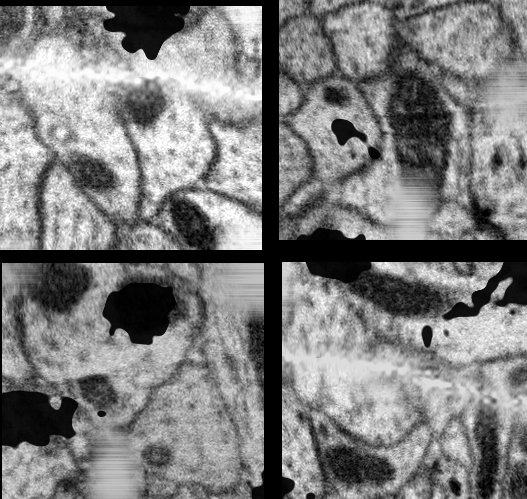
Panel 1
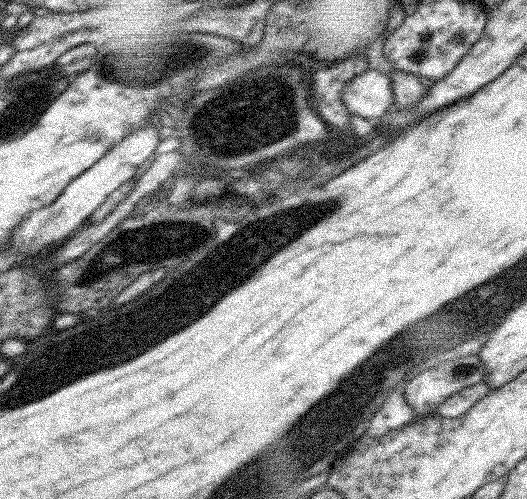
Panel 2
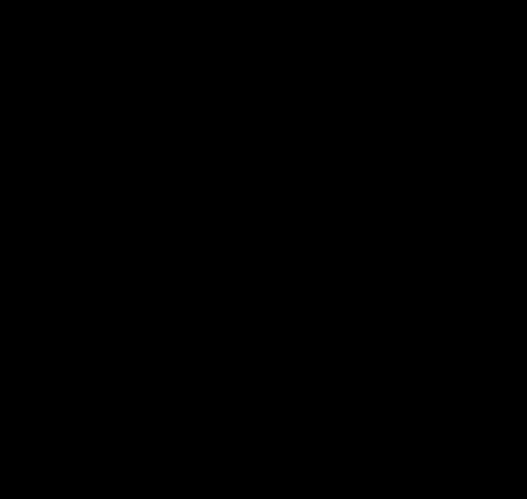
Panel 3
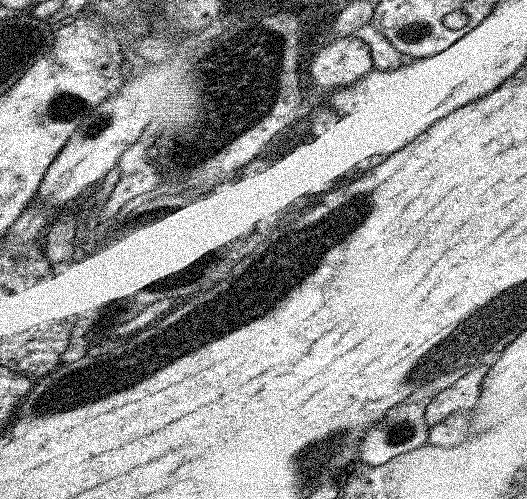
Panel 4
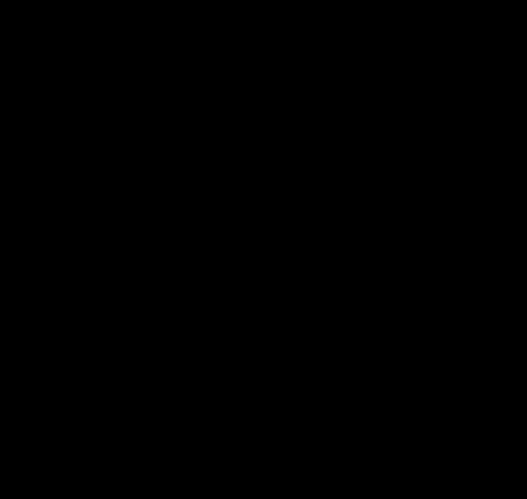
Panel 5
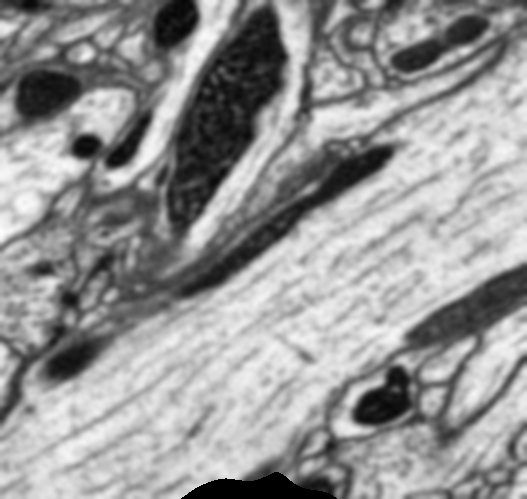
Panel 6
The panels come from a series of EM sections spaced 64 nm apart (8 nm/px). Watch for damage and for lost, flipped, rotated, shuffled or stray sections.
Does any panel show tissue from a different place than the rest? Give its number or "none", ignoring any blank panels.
1

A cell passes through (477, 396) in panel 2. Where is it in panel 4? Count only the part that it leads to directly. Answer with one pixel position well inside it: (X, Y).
(454, 429)

